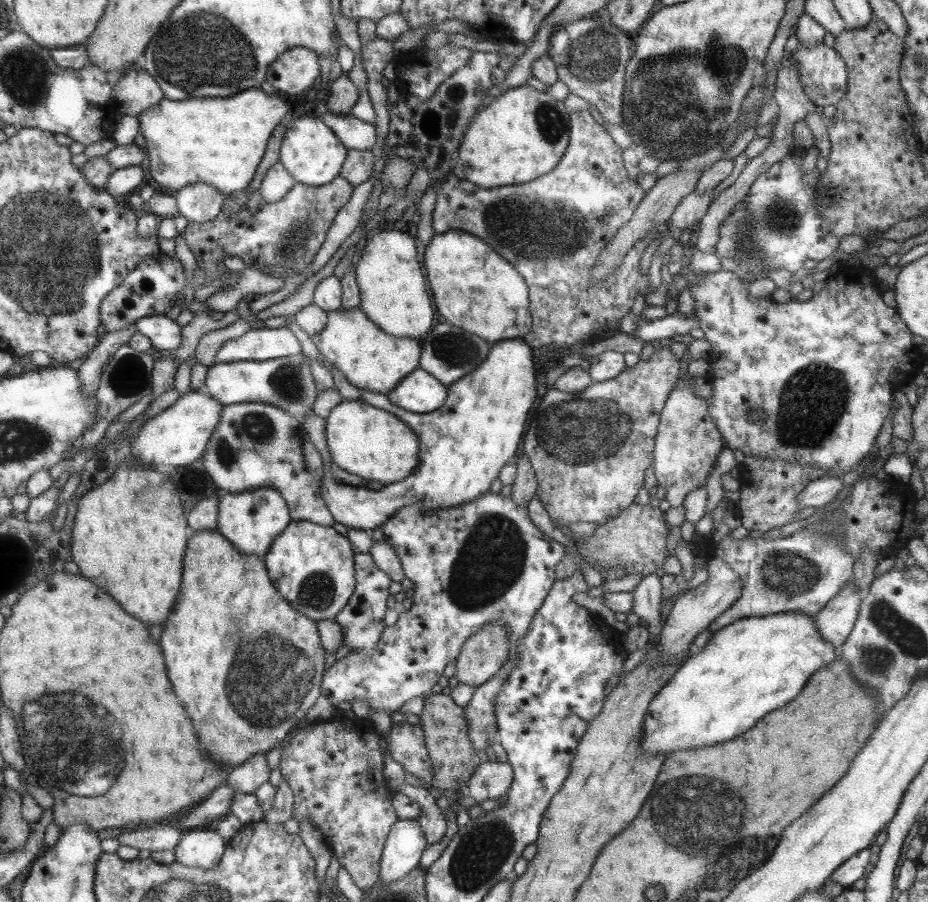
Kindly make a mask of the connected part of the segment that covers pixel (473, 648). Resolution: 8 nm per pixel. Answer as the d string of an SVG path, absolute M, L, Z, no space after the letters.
M489 623L465 640L454 660L457 682L476 688L487 683L508 658L508 630L499 623Z

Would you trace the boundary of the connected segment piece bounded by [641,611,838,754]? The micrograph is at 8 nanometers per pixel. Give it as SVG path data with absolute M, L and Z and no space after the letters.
M797 611L740 619L712 634L706 645L693 650L690 657L673 671L665 686L652 698L644 716L641 746L645 754L687 750L693 746L709 746L735 738L749 730L767 712L793 700L809 680L809 676L837 658L838 650L826 641L813 617Z

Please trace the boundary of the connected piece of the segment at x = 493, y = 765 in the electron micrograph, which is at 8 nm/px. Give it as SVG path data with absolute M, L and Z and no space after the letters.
M495 760L481 762L466 780L465 794L475 802L483 802L489 798L497 799L509 790L513 782L512 766Z

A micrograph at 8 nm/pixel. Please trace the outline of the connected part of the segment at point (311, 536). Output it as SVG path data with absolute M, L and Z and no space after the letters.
M292 521L275 539L272 547L263 557L267 566L268 576L277 586L281 596L295 607L296 611L303 613L309 620L330 620L348 603L351 592L355 590L355 551L349 546L349 541L341 538L335 530L324 525L315 526L311 521Z

